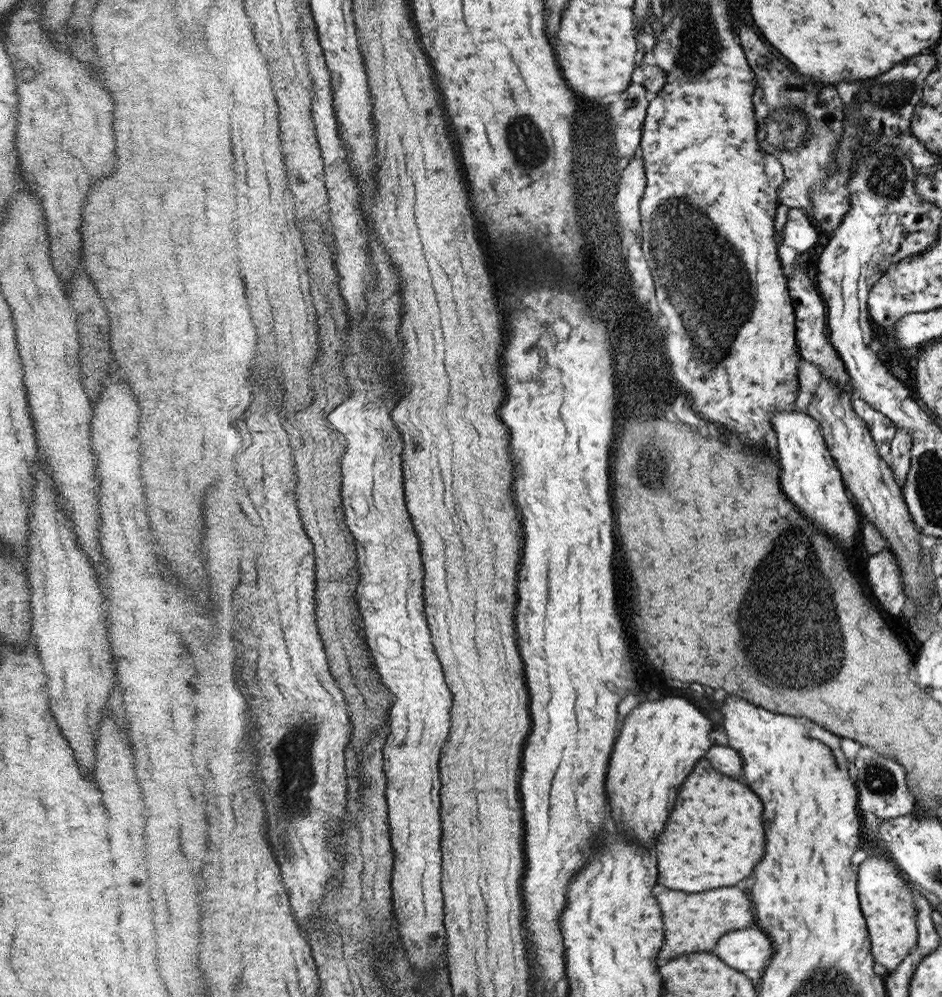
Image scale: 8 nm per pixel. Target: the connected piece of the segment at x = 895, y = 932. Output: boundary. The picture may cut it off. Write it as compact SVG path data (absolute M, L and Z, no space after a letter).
M887 855L868 856L859 865L858 890L862 894L862 914L866 914L870 926L870 942L874 942L874 960L886 970L894 970L916 946L915 898Z

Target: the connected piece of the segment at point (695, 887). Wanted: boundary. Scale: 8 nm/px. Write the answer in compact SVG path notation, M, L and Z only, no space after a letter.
M706 757L694 774L686 778L682 794L678 794L678 806L670 814L670 826L662 834L662 842L654 846L658 856L658 882L670 890L682 892L706 892L720 886L734 886L760 862L764 856L764 822L762 802L748 786L728 776L716 774Z

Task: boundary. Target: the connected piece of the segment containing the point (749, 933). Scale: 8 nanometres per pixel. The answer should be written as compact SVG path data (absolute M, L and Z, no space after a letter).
M746 928L726 934L726 938L722 938L722 946L718 946L714 954L718 954L718 958L726 958L726 962L730 962L736 970L760 974L760 970L764 970L770 962L772 944L764 932Z

